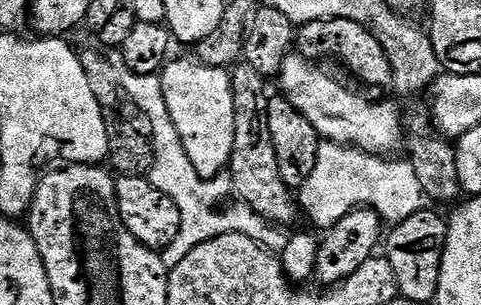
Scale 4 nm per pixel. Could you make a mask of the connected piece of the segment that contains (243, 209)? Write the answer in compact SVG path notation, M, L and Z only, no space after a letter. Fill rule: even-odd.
M133 76L130 89L134 94L134 101L136 97L137 103L144 108L143 116L152 128L152 150L156 154L156 161L152 164L150 179L154 187L164 190L167 197L174 199L182 215L182 227L178 231L178 239L174 239L174 243L170 243L170 247L163 250L165 265L171 267L182 263L182 259L186 259L186 255L190 255L190 251L194 251L198 243L206 243L218 235L227 233L250 235L250 239L254 239L259 245L264 245L273 253L280 255L288 243L289 234L279 224L258 215L245 201L240 200L234 192L231 176L221 175L205 179L198 175L198 171L194 169L194 163L188 158L184 141L170 119L164 93L160 90L159 76Z

